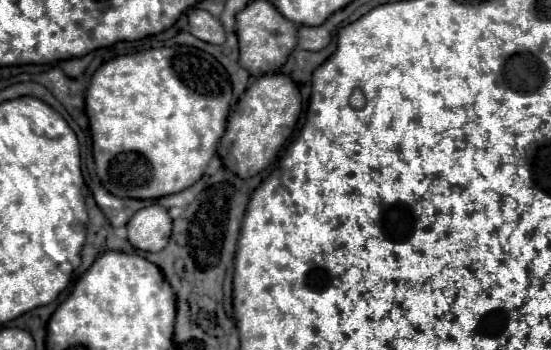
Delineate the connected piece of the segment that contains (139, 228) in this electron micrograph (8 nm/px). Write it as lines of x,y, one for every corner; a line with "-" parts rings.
153,204
133,214
133,218
127,222
127,230
129,230
127,238
131,246
135,246
137,250
159,252
167,246
171,228
173,222
169,212
163,206

